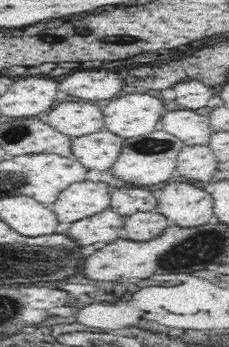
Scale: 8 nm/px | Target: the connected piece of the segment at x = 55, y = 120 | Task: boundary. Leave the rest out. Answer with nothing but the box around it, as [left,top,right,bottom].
[44,98,105,137]

